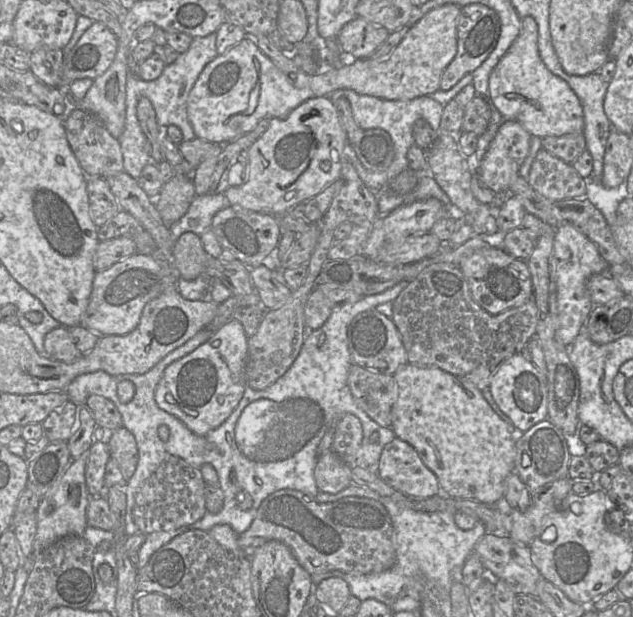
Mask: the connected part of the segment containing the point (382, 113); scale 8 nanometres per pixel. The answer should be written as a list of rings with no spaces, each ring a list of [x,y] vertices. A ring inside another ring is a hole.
[[[339,89],[328,95],[334,101],[345,98],[350,103],[355,122],[362,129],[383,129],[390,136],[395,147],[395,158],[389,168],[383,172],[372,171],[363,166],[352,147],[347,145],[347,158],[351,161],[359,177],[364,184],[375,193],[382,193],[387,183],[402,171],[409,168],[407,152],[415,144],[413,137],[413,125],[416,120],[425,119],[438,134],[440,132],[440,122],[444,106],[430,96],[420,96],[412,100],[386,100],[370,95],[361,95],[350,89]]]

